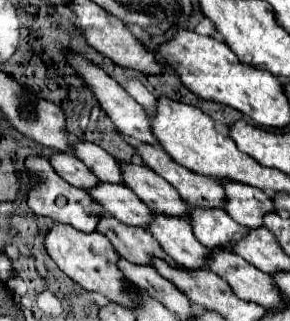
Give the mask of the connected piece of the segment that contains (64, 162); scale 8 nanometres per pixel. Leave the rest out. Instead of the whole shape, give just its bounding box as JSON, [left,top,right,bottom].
[50,153,98,191]

